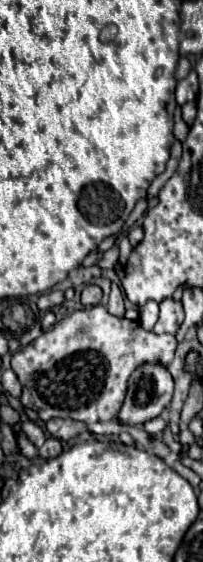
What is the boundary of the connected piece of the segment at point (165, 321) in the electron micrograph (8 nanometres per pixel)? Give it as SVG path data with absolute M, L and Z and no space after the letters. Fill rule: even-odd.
M164 299L160 303L160 319L154 325L154 333L170 333L176 335L176 331L180 329L184 321L184 311L182 305L174 299Z

